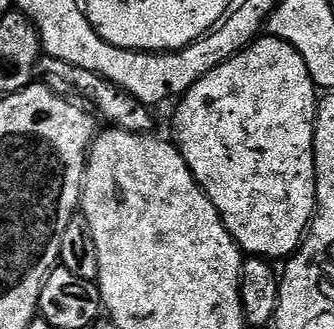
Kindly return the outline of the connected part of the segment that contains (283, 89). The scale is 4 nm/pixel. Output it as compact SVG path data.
M269 34L256 38L247 44L243 50L232 55L221 65L214 67L208 75L195 80L195 84L174 104L175 136L173 142L179 148L183 159L189 165L193 177L203 188L203 191L213 201L213 205L223 216L223 224L230 235L235 238L235 244L240 252L251 257L268 261L286 261L299 249L310 226L311 217L315 213L315 113L317 110L317 88L301 53L285 40Z

